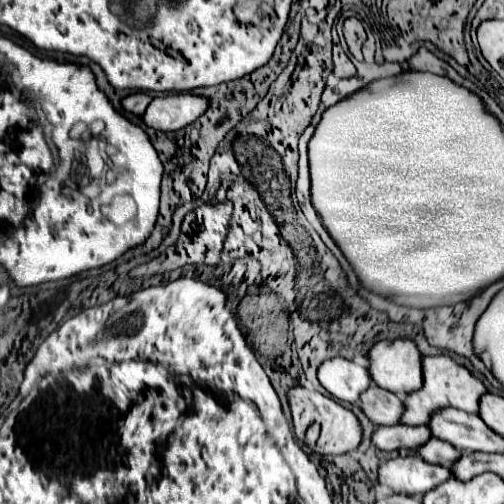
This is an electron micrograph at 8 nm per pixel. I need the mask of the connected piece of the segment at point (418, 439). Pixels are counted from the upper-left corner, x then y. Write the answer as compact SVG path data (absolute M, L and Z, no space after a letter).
M381 426L373 430L371 444L379 450L397 450L397 448L417 448L431 438L427 426Z

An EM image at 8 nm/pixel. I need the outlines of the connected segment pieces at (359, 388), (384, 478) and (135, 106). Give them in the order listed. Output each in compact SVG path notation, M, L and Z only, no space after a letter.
M329 358L317 368L319 384L337 400L357 404L359 394L371 386L365 366L357 366L345 358Z
M415 455L391 459L382 464L377 472L379 484L391 488L397 494L401 492L409 496L423 496L449 478L449 468L429 464Z
M135 92L135 94L129 94L127 98L121 100L121 108L131 112L131 114L137 114L141 116L147 108L147 104L151 102L151 96L147 96L145 92Z

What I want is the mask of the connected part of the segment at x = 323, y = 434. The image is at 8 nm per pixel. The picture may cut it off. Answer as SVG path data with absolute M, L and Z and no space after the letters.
M293 386L287 390L287 402L289 402L291 418L293 418L295 436L301 442L305 442L305 432L311 424L321 426L317 442L313 442L309 446L313 452L317 452L317 454L345 454L345 452L353 452L359 446L359 442L361 442L359 420L355 418L355 414L351 410L341 406L333 398L327 398L327 396L311 390L311 388L305 388L305 386Z

